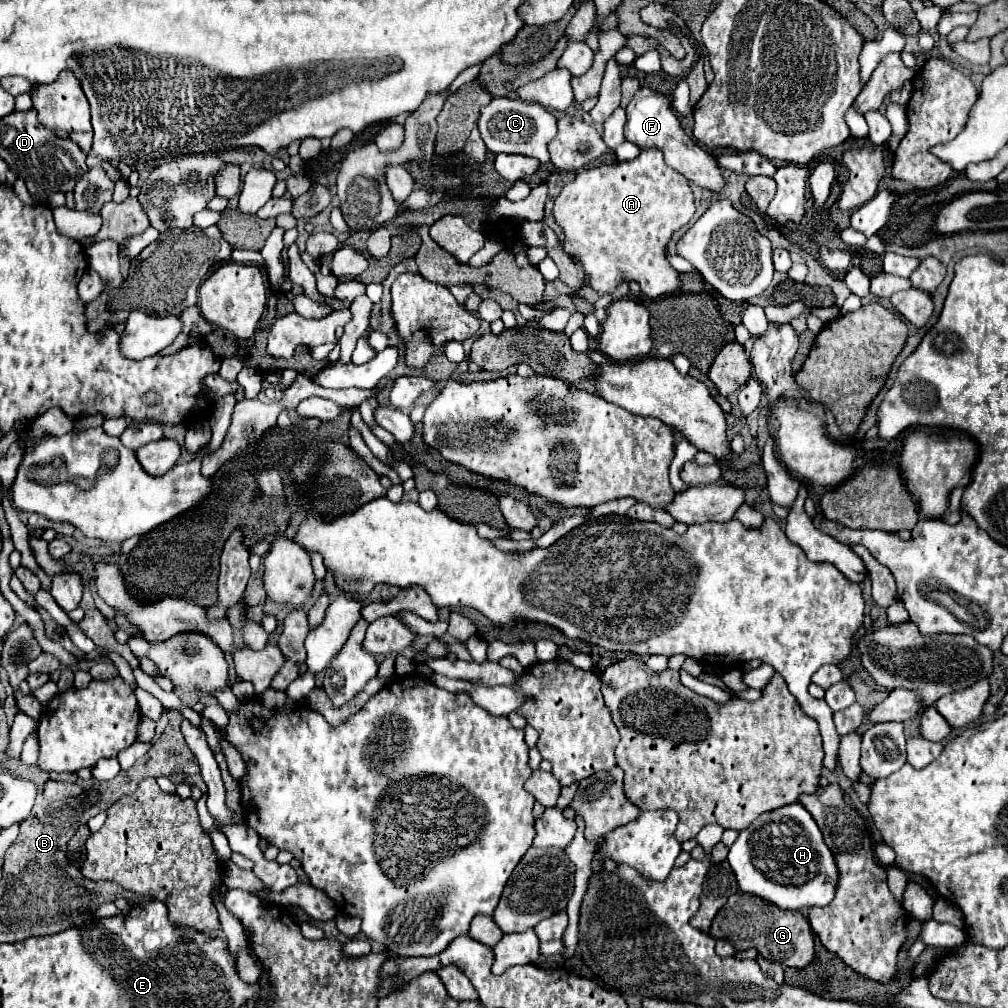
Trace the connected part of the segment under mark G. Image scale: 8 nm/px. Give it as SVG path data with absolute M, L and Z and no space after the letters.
M742 892L730 896L726 906L716 914L710 936L728 940L736 950L756 948L766 960L782 964L784 968L806 968L814 958L812 932L800 912L782 912L776 906L770 906L770 902L762 902L762 898L752 898Z

